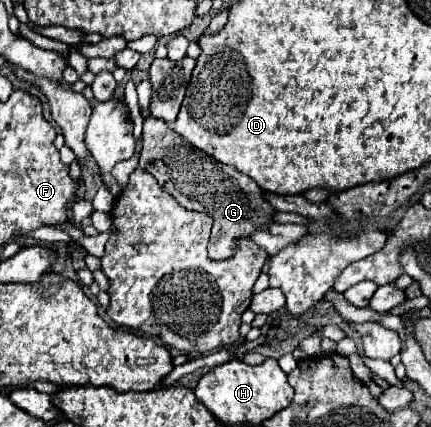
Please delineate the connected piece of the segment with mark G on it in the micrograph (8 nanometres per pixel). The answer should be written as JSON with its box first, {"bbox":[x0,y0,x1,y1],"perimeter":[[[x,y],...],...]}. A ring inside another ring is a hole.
{"bbox":[139,117,275,261],"perimeter":[[[147,117],[143,125],[143,151],[139,155],[139,167],[151,173],[157,183],[179,201],[181,207],[213,217],[209,239],[209,257],[213,261],[231,259],[241,239],[251,239],[255,231],[275,223],[275,207],[265,199],[265,191],[251,181],[251,177],[235,167],[207,157],[207,153],[199,149],[191,149],[191,145],[187,145],[169,123],[155,117]]]}

